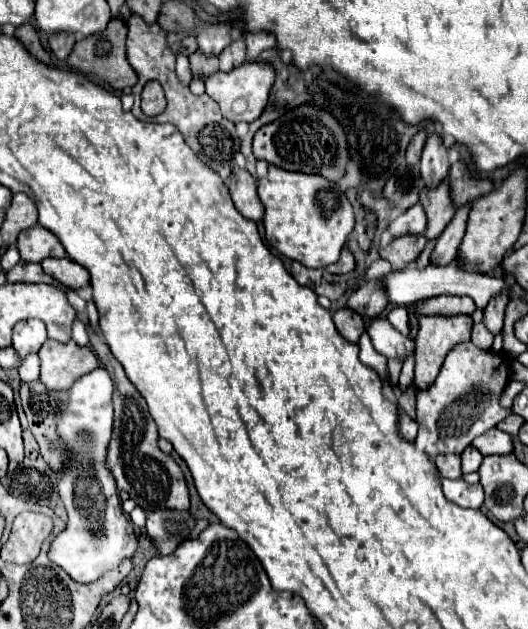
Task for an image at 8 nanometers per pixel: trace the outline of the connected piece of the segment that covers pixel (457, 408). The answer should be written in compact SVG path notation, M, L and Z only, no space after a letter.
M471 341L458 344L447 354L445 364L435 384L417 394L417 424L419 434L415 446L427 456L461 454L473 438L497 426L511 414L499 406L499 396L509 382L509 358L493 350L481 350Z

